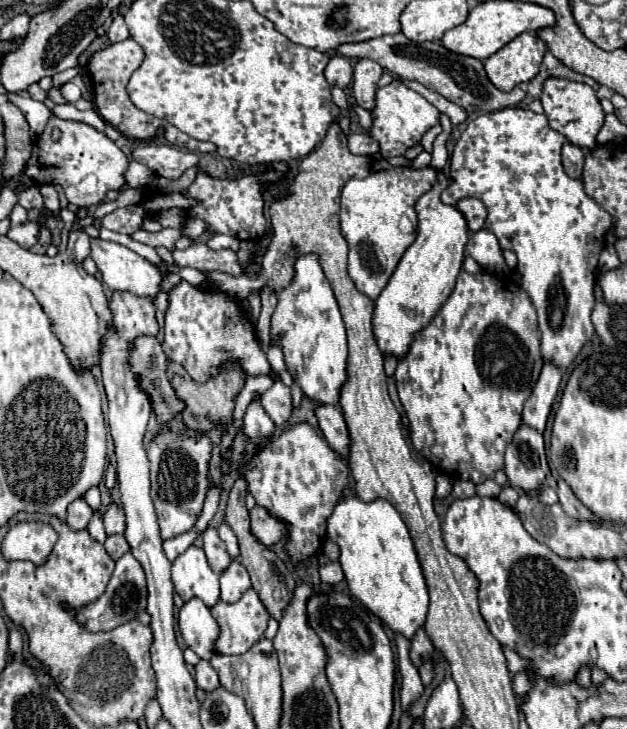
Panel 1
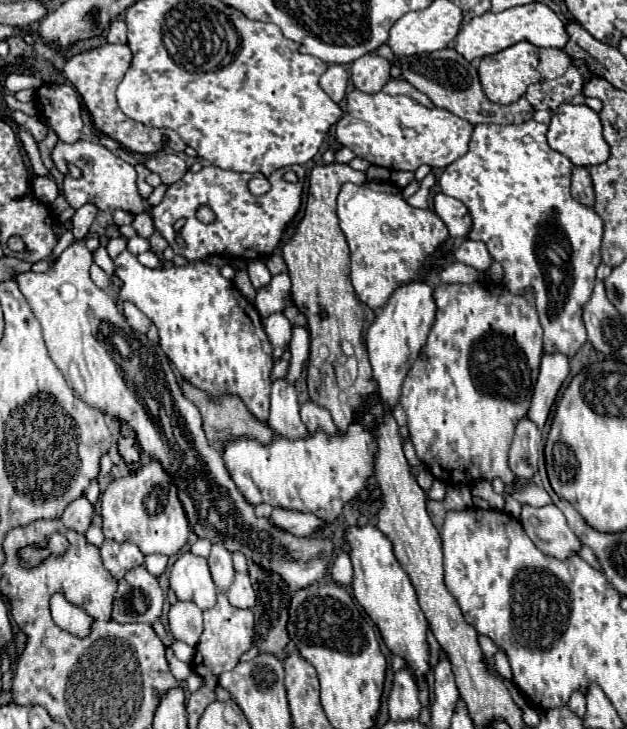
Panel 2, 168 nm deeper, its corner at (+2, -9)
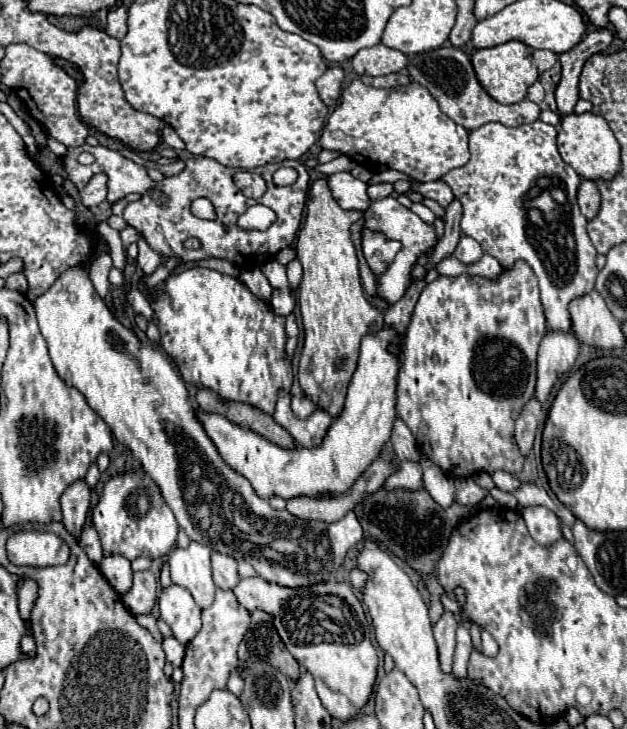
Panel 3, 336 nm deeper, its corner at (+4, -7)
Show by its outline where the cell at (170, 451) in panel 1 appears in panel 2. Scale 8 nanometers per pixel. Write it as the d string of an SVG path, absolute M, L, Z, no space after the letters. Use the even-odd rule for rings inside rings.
M149 461L139 473L115 479L101 495L101 515L107 539L135 543L143 555L175 555L187 543L191 533L177 485L159 461Z

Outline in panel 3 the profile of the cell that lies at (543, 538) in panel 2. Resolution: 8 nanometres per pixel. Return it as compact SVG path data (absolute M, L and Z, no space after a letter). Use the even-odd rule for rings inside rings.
M523 507L521 511L525 525L531 533L531 537L541 543L541 545L551 545L557 539L561 539L561 527L559 527L559 519L553 511L549 511L547 507Z

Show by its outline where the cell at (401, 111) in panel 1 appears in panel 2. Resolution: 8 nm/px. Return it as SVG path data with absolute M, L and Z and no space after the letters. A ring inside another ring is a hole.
M351 91L347 95L347 113L335 129L337 141L355 151L357 157L395 171L415 171L423 163L433 169L447 167L467 151L471 133L473 125L469 121L445 109L427 109L405 95L391 97L383 91L375 95Z

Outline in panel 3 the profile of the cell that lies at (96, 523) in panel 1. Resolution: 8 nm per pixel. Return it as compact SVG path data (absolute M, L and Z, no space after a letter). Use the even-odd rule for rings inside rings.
M85 527L81 537L79 537L79 545L83 547L83 551L87 553L87 557L97 565L99 559L103 559L103 551L101 551L101 541L99 535L93 527Z

